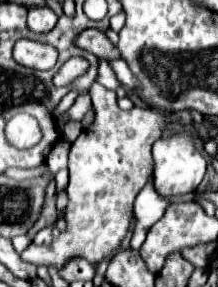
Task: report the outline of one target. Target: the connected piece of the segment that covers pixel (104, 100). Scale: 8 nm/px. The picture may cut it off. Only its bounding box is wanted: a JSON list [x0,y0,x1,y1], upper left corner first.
[23,82,193,270]

